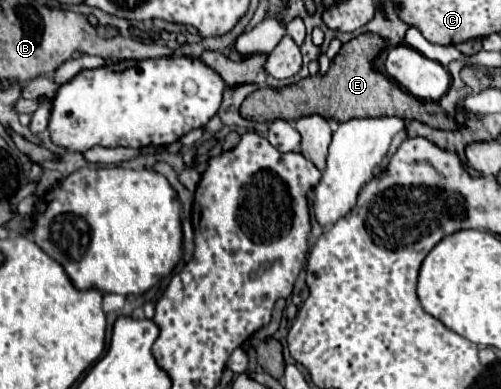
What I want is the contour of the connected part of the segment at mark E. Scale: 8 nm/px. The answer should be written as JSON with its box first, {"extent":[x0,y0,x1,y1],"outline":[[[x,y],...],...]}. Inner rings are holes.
{"extent":[241,33,457,129],"outline":[[[363,33],[347,43],[341,45],[337,57],[331,61],[331,67],[325,75],[305,77],[299,83],[293,83],[289,87],[271,89],[263,87],[253,91],[245,97],[241,103],[241,115],[245,119],[253,121],[273,121],[273,119],[299,119],[305,115],[321,115],[325,119],[335,121],[349,121],[353,117],[381,117],[381,115],[395,115],[403,117],[407,121],[417,119],[425,125],[437,127],[437,129],[455,129],[457,123],[453,117],[449,117],[439,103],[427,103],[419,101],[417,97],[405,93],[397,83],[387,79],[385,75],[377,73],[371,67],[373,57],[385,47],[385,41],[375,33]],[[305,89],[305,91],[303,91]],[[433,105],[433,107],[431,107]]]}

